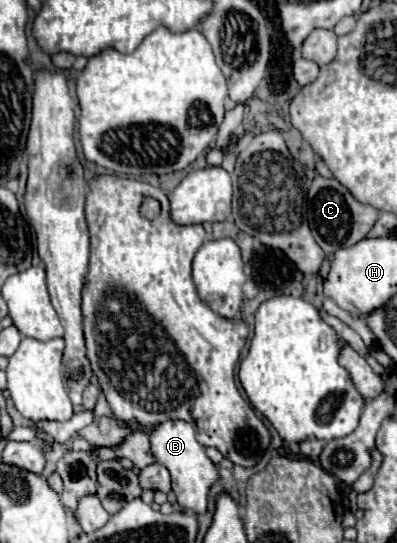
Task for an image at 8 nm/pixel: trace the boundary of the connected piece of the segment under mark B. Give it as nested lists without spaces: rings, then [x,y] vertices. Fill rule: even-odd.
[[[164,421],[150,431],[150,449],[154,459],[164,465],[172,475],[172,491],[178,497],[180,507],[192,509],[194,513],[204,513],[208,505],[208,489],[218,479],[216,465],[206,457],[204,447],[196,441],[194,427],[186,421]]]

